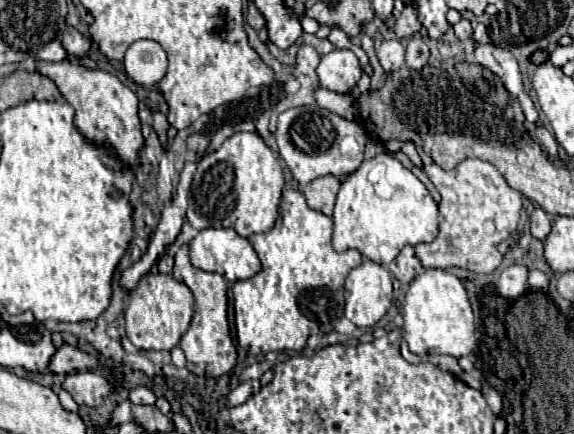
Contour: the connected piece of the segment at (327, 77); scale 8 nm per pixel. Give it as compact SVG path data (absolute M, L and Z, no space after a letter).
M332 50L318 64L320 86L338 94L348 94L360 80L358 58L350 50Z

